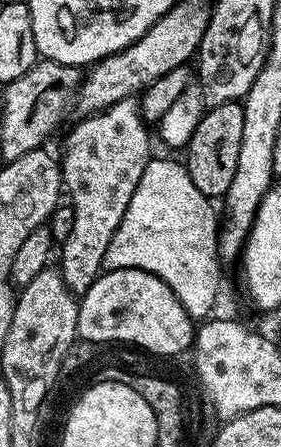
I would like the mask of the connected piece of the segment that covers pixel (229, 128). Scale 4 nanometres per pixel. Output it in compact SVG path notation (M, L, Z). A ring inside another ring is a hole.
M242 101L226 102L204 109L201 120L197 128L193 128L193 136L185 147L185 165L189 180L197 184L197 192L212 200L222 199L226 195L233 180L233 172L237 168L237 152L241 152L241 131L244 128L245 112Z

